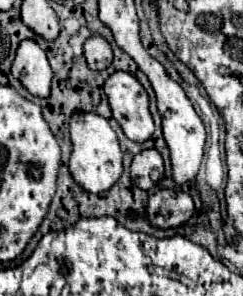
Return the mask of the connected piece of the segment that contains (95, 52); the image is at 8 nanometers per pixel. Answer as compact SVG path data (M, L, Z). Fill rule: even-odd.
M91 36L85 42L85 58L91 70L105 70L113 62L113 50L103 36Z

